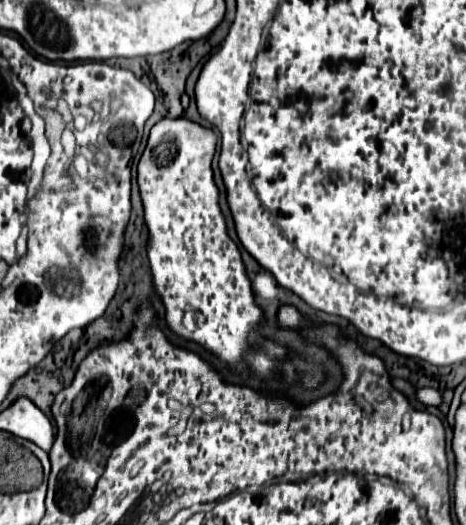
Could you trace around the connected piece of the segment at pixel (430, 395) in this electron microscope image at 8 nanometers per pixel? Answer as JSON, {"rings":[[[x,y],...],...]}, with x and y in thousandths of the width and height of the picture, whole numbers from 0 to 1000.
{"rings":[[[923,737],[893,741],[893,760],[910,771],[931,771],[931,775],[944,771],[944,749],[936,741],[923,741]]]}

